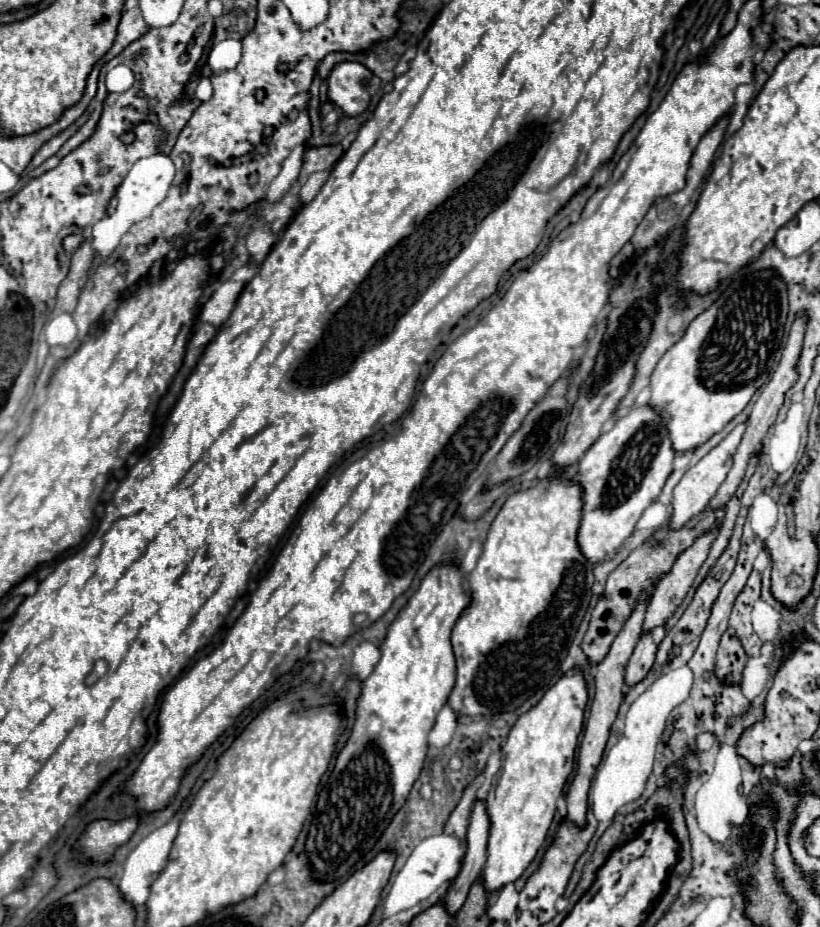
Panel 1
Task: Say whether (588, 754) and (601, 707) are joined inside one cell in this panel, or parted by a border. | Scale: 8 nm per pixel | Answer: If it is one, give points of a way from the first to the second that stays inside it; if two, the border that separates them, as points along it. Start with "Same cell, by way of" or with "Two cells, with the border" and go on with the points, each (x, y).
Same cell, by way of (591, 750)

